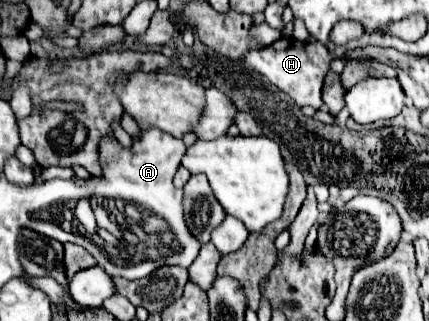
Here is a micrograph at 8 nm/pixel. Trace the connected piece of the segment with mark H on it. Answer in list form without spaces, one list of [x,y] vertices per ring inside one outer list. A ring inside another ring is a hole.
[[[281,38],[265,48],[249,50],[241,58],[241,62],[253,72],[265,76],[273,86],[291,96],[299,106],[313,106],[315,110],[319,110],[323,106],[321,100],[323,78],[329,72],[329,64],[333,58],[335,56],[321,42],[299,42],[295,38]]]

